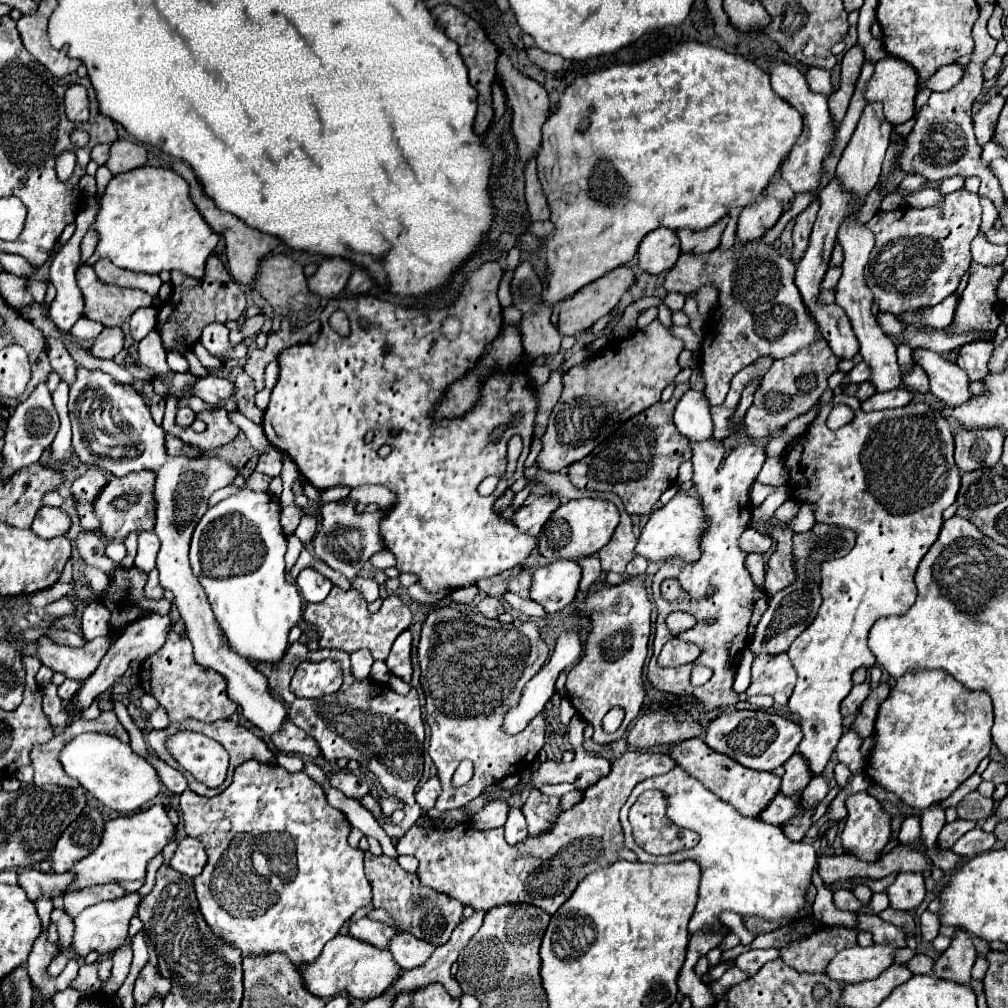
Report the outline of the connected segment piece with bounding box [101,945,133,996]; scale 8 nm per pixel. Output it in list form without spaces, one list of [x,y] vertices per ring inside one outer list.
[[[131,945],[119,948],[113,957],[112,974],[110,979],[102,984],[103,996],[112,995],[118,991],[129,974],[133,951]]]

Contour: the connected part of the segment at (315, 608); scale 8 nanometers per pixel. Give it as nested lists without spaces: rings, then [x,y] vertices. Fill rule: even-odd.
[[[333,586],[331,594],[319,602],[319,604],[307,604],[303,608],[303,622],[313,624],[321,628],[321,642],[319,648],[337,648],[345,652],[355,652],[359,648],[371,650],[375,660],[387,660],[389,650],[395,642],[395,638],[411,626],[411,610],[407,604],[403,604],[397,596],[389,596],[389,600],[383,600],[383,606],[379,612],[371,614],[367,610],[367,602],[357,590],[343,592],[341,588]]]

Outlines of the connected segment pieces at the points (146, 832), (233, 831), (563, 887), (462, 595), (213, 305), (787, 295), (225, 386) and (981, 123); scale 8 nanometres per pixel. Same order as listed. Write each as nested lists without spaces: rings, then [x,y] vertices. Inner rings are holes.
[[[155,804],[131,816],[117,816],[105,822],[105,830],[97,850],[93,850],[93,854],[85,856],[81,862],[71,866],[69,872],[73,874],[73,882],[71,886],[67,886],[67,892],[83,890],[95,884],[117,882],[117,880],[143,880],[147,862],[169,844],[173,832],[175,826],[167,818],[167,812],[161,804]]]
[[[249,760],[235,770],[233,784],[219,796],[203,798],[187,788],[181,794],[181,812],[187,836],[197,838],[209,856],[203,874],[193,878],[201,912],[213,932],[225,942],[239,946],[243,956],[283,952],[295,966],[313,962],[355,910],[372,902],[372,888],[363,872],[363,852],[347,844],[351,830],[347,816],[327,804],[319,784],[305,772],[289,774],[277,764]],[[291,842],[295,846],[297,874],[287,872]]]
[[[623,754],[613,762],[609,776],[587,788],[583,800],[561,814],[549,834],[543,834],[541,838],[527,836],[515,846],[505,842],[503,828],[481,832],[469,824],[459,824],[451,830],[437,830],[429,828],[427,818],[421,816],[395,848],[397,852],[411,854],[419,860],[417,876],[421,884],[429,884],[433,890],[457,898],[465,906],[491,910],[505,902],[527,902],[555,914],[591,870],[611,866],[621,858],[631,862],[637,860],[635,854],[623,846],[619,810],[627,802],[635,784],[651,776],[667,774],[673,766],[675,762],[667,754]]]
[[[467,586],[465,590],[455,590],[449,596],[449,600],[451,602],[459,602],[459,604],[469,604],[475,598],[475,594],[477,594],[477,586]]]
[[[209,256],[205,280],[203,278],[195,280],[181,272],[171,272],[171,284],[173,284],[171,298],[161,306],[157,316],[157,332],[161,334],[165,350],[175,350],[179,354],[185,354],[201,338],[203,326],[211,322],[239,320],[239,316],[245,310],[243,290],[231,278],[231,274],[227,272],[227,268],[221,264],[217,256]]]
[[[737,242],[729,250],[711,250],[709,254],[681,254],[677,264],[667,272],[665,276],[665,290],[667,292],[681,292],[691,294],[701,286],[713,286],[719,292],[717,308],[709,316],[709,326],[705,340],[701,344],[701,374],[705,378],[705,396],[709,398],[711,406],[719,406],[727,392],[731,378],[743,370],[745,366],[753,364],[761,356],[775,356],[785,358],[789,354],[795,354],[797,350],[809,346],[819,338],[817,324],[811,320],[801,294],[795,286],[795,264],[779,254],[779,250],[773,244],[761,244],[761,242]]]
[[[209,374],[209,376],[205,376],[205,378],[199,378],[199,380],[189,388],[189,392],[191,392],[193,396],[199,396],[201,400],[211,402],[211,404],[217,404],[217,402],[223,400],[223,398],[229,398],[229,396],[233,394],[233,390],[235,390],[235,384],[233,384],[233,382],[223,380],[223,378],[219,378],[219,376],[213,376],[213,374]]]
[[[1001,94],[993,96],[991,100],[987,100],[975,114],[975,136],[979,140],[979,144],[987,144],[993,134],[995,134],[995,126],[997,126],[997,118],[999,118],[999,112],[1005,104],[1005,98]]]

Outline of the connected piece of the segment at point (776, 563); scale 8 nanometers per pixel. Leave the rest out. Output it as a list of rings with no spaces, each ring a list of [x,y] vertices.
[[[775,528],[769,534],[771,538],[777,540],[777,546],[773,550],[773,556],[769,558],[769,568],[767,568],[767,578],[765,578],[765,590],[769,594],[779,592],[781,588],[789,586],[795,580],[795,570],[793,570],[793,544],[787,528]]]

